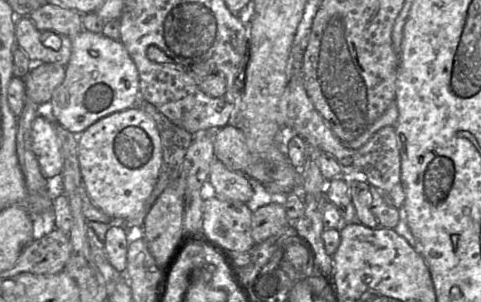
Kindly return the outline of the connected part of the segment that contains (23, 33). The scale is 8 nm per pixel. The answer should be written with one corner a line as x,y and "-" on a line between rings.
27,16
16,18
16,44
32,63
66,66
71,56
70,38
51,30
39,30

